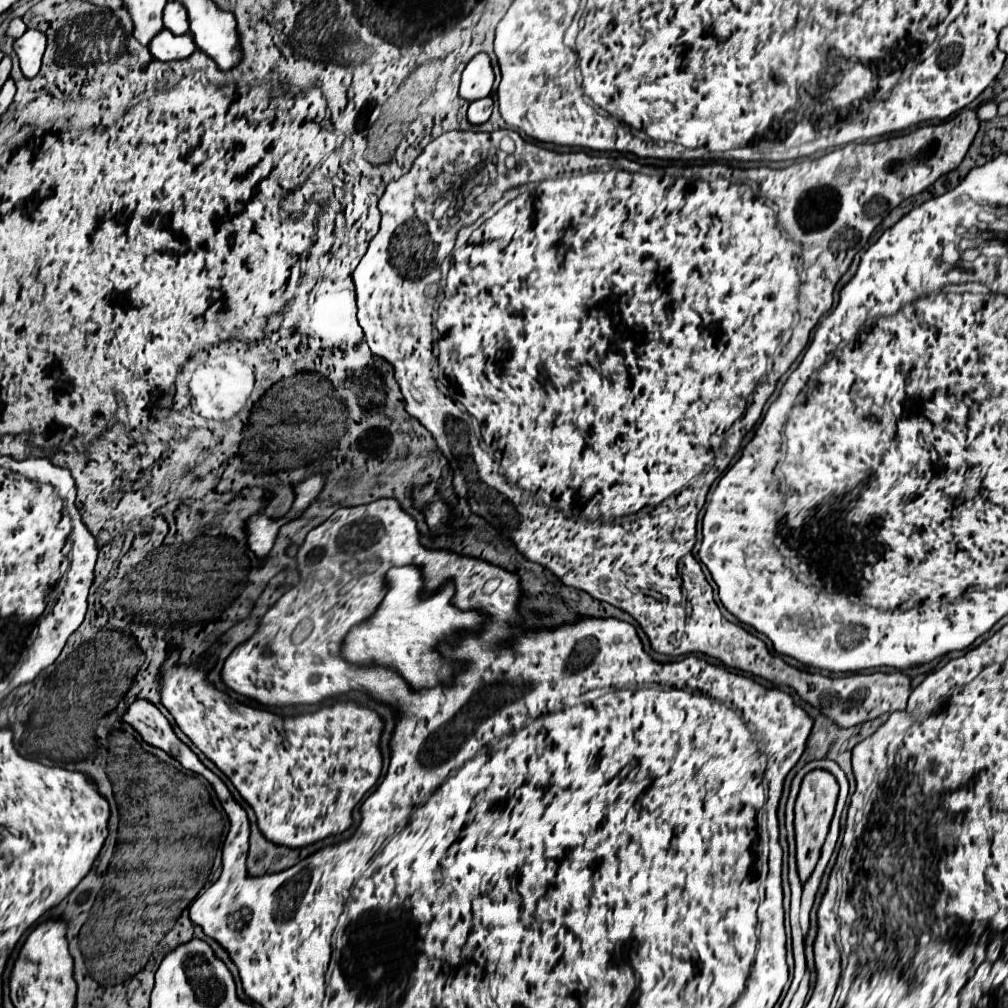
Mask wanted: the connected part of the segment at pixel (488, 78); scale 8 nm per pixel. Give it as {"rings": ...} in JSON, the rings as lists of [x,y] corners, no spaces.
{"rings":[[[487,53],[475,55],[463,71],[461,77],[461,91],[459,95],[467,101],[477,101],[489,97],[493,87],[493,67]]]}

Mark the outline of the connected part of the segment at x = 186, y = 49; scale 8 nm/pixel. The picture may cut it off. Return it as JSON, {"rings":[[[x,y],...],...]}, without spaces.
{"rings":[[[163,29],[159,35],[155,35],[155,39],[151,39],[149,49],[159,61],[173,61],[189,57],[195,49],[195,43],[191,35],[173,35],[171,31]]]}

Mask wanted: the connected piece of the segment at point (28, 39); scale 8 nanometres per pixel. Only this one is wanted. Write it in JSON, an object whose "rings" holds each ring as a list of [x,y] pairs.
{"rings":[[[27,29],[13,43],[13,51],[17,53],[17,57],[21,61],[21,71],[25,77],[35,77],[39,73],[41,59],[45,53],[45,45],[47,45],[47,39],[37,29]]]}

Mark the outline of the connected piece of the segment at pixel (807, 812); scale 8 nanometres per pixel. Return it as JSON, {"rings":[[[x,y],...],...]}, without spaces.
{"rings":[[[813,769],[805,775],[803,783],[801,783],[801,791],[797,795],[794,808],[794,830],[795,839],[797,839],[797,867],[799,867],[799,877],[801,881],[805,881],[823,847],[825,835],[829,831],[829,823],[833,819],[833,811],[835,811],[835,801],[837,801],[837,793],[839,793],[839,783],[835,779],[835,775],[831,775],[827,769]]]}

